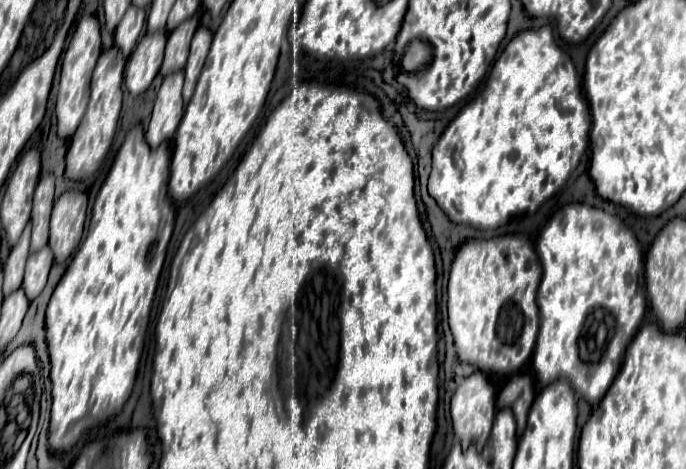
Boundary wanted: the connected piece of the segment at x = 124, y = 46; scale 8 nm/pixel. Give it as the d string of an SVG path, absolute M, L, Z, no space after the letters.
M130 5L114 33L114 45L122 51L124 57L128 57L130 51L136 47L142 27L144 27L144 9Z

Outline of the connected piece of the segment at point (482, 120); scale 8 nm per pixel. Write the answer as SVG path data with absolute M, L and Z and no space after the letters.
M552 29L520 31L492 65L482 95L448 123L434 145L428 193L454 223L496 229L510 215L534 213L566 183L586 151L590 125L576 69L554 43Z

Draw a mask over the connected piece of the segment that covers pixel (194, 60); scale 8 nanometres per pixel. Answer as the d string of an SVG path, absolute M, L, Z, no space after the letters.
M200 25L198 31L194 33L194 39L192 39L192 45L190 45L190 55L188 55L188 61L186 61L186 67L184 67L184 91L182 91L182 97L184 97L186 103L192 97L192 91L194 91L196 81L198 81L200 69L202 69L202 65L206 61L206 55L208 55L210 43L212 43L212 33L204 25Z

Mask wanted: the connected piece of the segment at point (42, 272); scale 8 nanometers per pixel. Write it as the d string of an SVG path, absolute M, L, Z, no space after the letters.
M48 245L40 249L40 253L30 253L28 265L24 271L24 281L22 281L22 289L30 301L38 297L40 291L44 289L50 265L52 265L52 251Z

